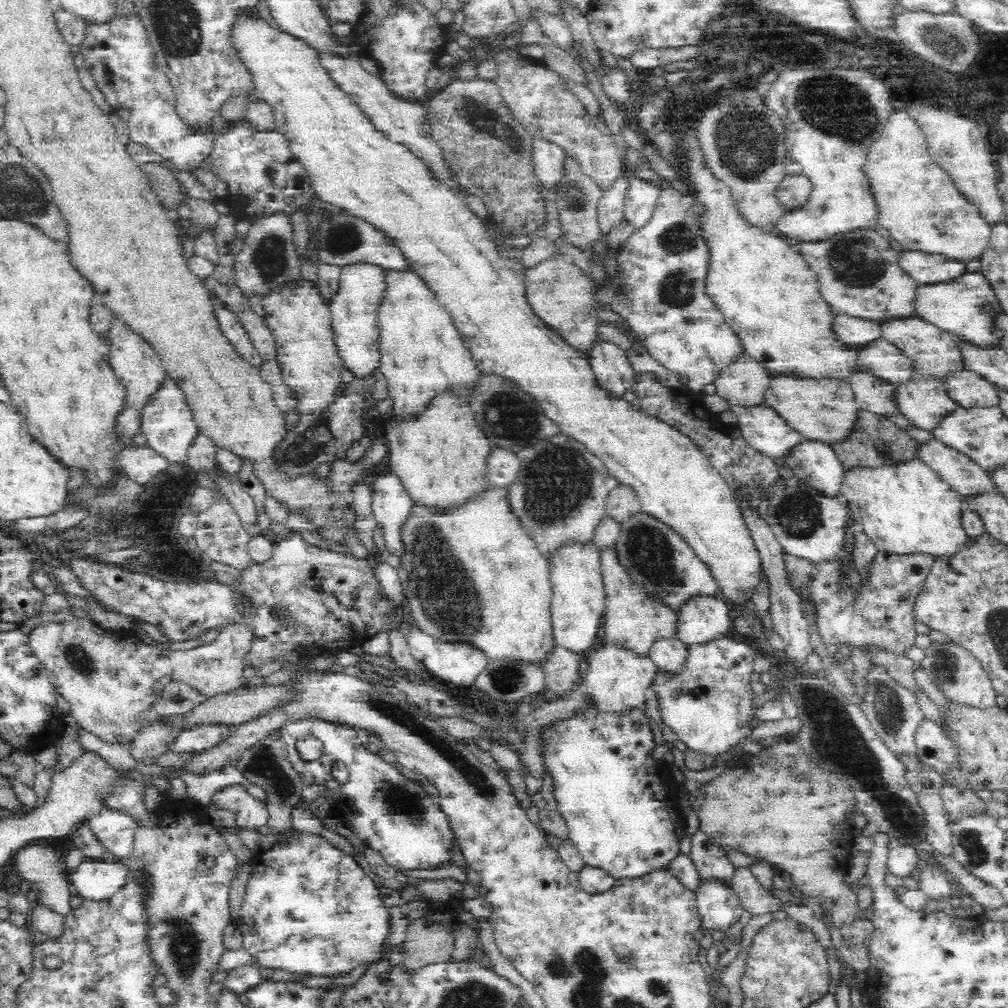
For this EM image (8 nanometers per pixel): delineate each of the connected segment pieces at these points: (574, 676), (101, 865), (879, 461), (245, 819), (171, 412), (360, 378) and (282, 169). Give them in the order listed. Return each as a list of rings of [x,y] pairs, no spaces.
[[[554,647],[542,662],[545,674],[545,691],[564,697],[569,690],[580,685],[579,675],[582,654],[564,647]]]
[[[85,860],[70,874],[70,882],[74,893],[84,900],[101,902],[124,889],[130,879],[128,875],[121,860]]]
[[[862,409],[858,410],[856,417],[851,431],[842,440],[829,444],[840,459],[844,470],[856,465],[877,467],[909,461],[916,457],[917,441],[908,436],[905,430],[895,426],[887,417]]]
[[[242,786],[222,788],[211,799],[211,804],[216,808],[226,808],[233,812],[236,825],[240,828],[257,831],[269,822],[268,809],[264,802],[254,798]]]
[[[165,379],[162,389],[154,394],[141,411],[141,422],[141,434],[147,439],[150,448],[166,457],[171,465],[184,465],[187,462],[188,451],[199,431],[182,390],[172,379]]]
[[[356,264],[341,269],[338,292],[328,304],[331,312],[333,339],[342,367],[352,375],[353,381],[368,383],[379,372],[379,330],[376,309],[384,290],[384,270],[372,264]]]
[[[245,118],[232,121],[232,124],[227,126],[222,134],[215,135],[209,159],[211,161],[210,171],[227,186],[228,194],[224,200],[233,210],[232,214],[236,220],[259,219],[276,211],[284,211],[286,215],[292,216],[294,210],[298,210],[302,206],[313,207],[311,200],[316,198],[316,194],[311,187],[311,180],[308,178],[304,167],[292,155],[286,137],[277,130],[254,130]]]

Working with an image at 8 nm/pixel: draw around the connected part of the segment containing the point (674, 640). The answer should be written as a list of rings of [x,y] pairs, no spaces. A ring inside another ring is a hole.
[[[660,635],[650,646],[648,655],[655,662],[657,669],[679,671],[687,655],[685,645],[677,636]]]

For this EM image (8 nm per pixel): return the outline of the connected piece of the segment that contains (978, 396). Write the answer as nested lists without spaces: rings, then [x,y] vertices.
[[[968,371],[952,372],[941,379],[946,395],[959,407],[998,406],[998,389],[982,376]]]

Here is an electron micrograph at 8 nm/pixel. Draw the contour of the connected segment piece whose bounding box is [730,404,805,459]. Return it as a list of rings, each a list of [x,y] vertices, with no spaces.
[[[734,406],[730,408],[736,415],[736,428],[746,442],[768,457],[788,456],[799,442],[805,438],[796,432],[772,409],[760,406]]]

